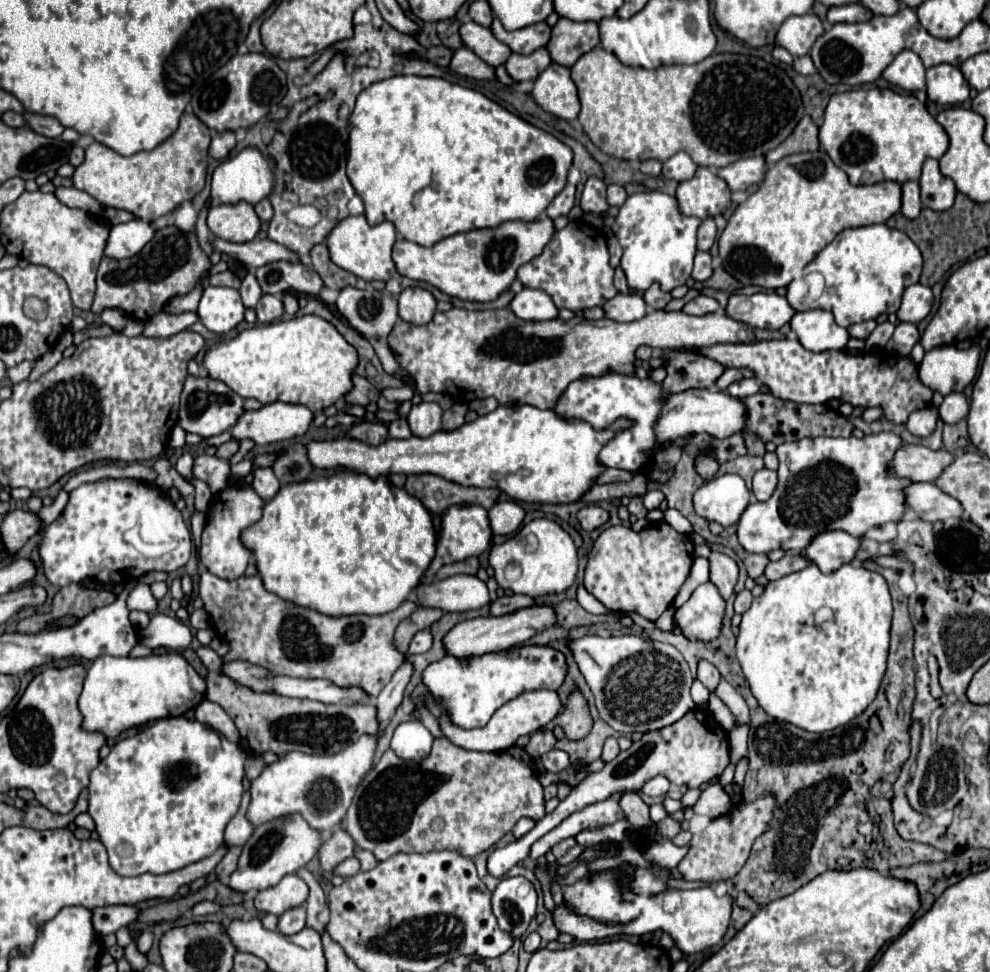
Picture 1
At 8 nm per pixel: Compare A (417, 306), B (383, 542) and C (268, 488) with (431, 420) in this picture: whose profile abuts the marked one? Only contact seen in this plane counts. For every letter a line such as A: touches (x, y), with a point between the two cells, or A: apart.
A: apart
B: apart
C: apart

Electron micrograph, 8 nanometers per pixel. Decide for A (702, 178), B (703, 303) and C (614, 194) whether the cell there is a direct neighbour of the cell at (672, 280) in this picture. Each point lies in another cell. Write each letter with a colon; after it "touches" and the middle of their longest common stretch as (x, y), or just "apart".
A: touches (684, 213)
B: apart
C: touches (625, 200)

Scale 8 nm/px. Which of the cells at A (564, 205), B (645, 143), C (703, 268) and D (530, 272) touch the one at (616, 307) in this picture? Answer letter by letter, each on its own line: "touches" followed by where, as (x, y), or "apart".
A: apart
B: apart
C: apart
D: touches (611, 298)

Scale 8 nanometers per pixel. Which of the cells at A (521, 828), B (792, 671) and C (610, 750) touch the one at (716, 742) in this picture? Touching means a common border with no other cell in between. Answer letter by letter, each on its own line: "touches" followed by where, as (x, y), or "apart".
A: touches (527, 832)
B: apart
C: touches (614, 757)

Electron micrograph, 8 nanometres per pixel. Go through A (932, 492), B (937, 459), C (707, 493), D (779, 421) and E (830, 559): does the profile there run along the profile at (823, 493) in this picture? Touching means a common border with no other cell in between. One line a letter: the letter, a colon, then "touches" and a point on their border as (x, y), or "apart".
A: touches (904, 496)
B: touches (894, 475)
C: touches (743, 512)
D: touches (814, 437)
E: touches (830, 530)

